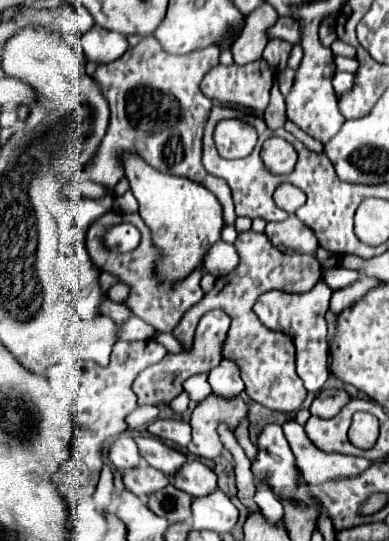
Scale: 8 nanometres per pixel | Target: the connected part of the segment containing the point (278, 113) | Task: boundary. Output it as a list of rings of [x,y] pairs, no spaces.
[[[274,80],[270,90],[270,101],[268,109],[264,111],[264,121],[270,129],[284,127],[286,123],[286,107],[284,107],[284,96],[280,93],[279,84]]]

